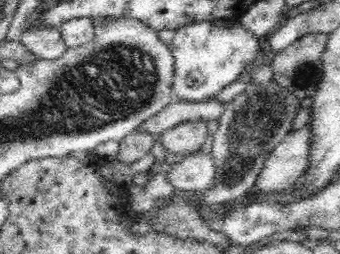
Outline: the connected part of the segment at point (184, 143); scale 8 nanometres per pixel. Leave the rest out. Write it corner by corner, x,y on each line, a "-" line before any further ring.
199,119
176,124
164,130
158,138
171,154
193,153
201,149
205,139
209,138
207,121

